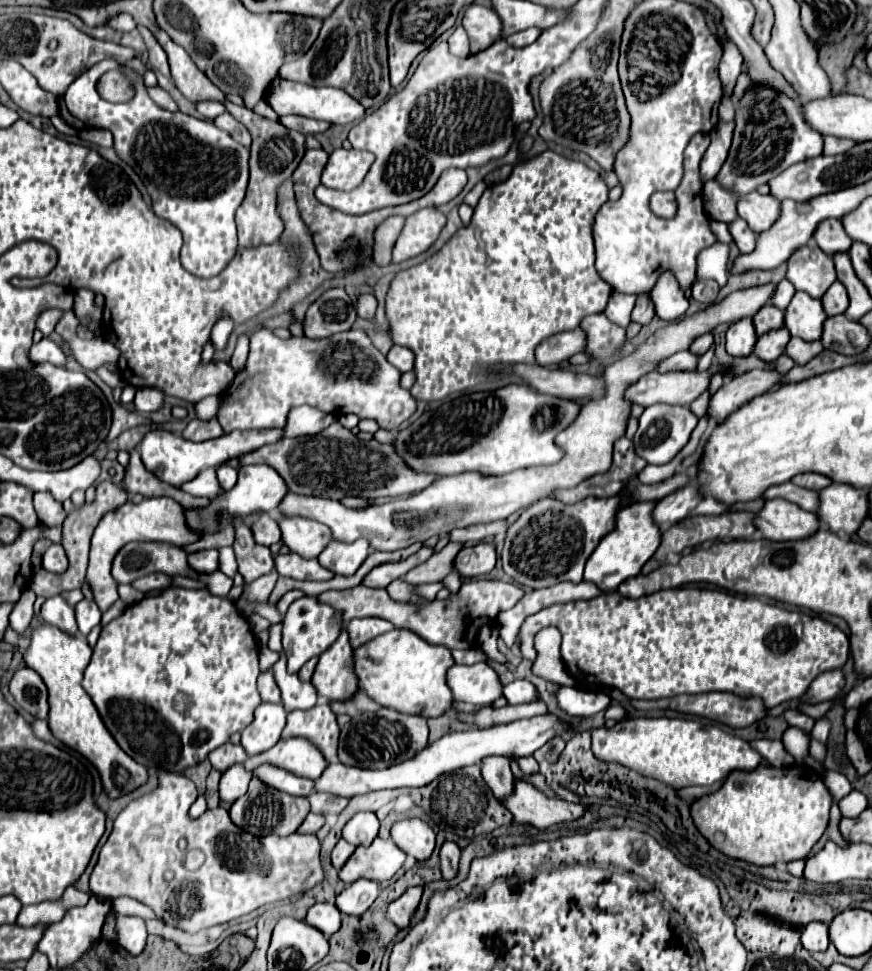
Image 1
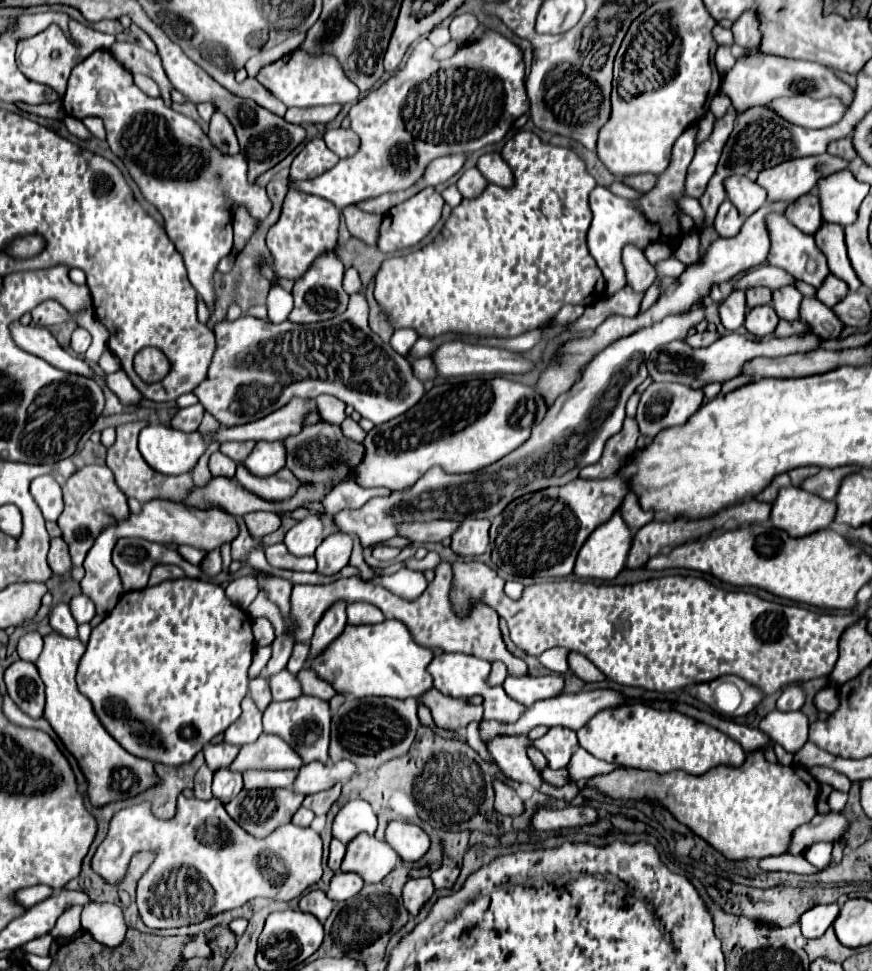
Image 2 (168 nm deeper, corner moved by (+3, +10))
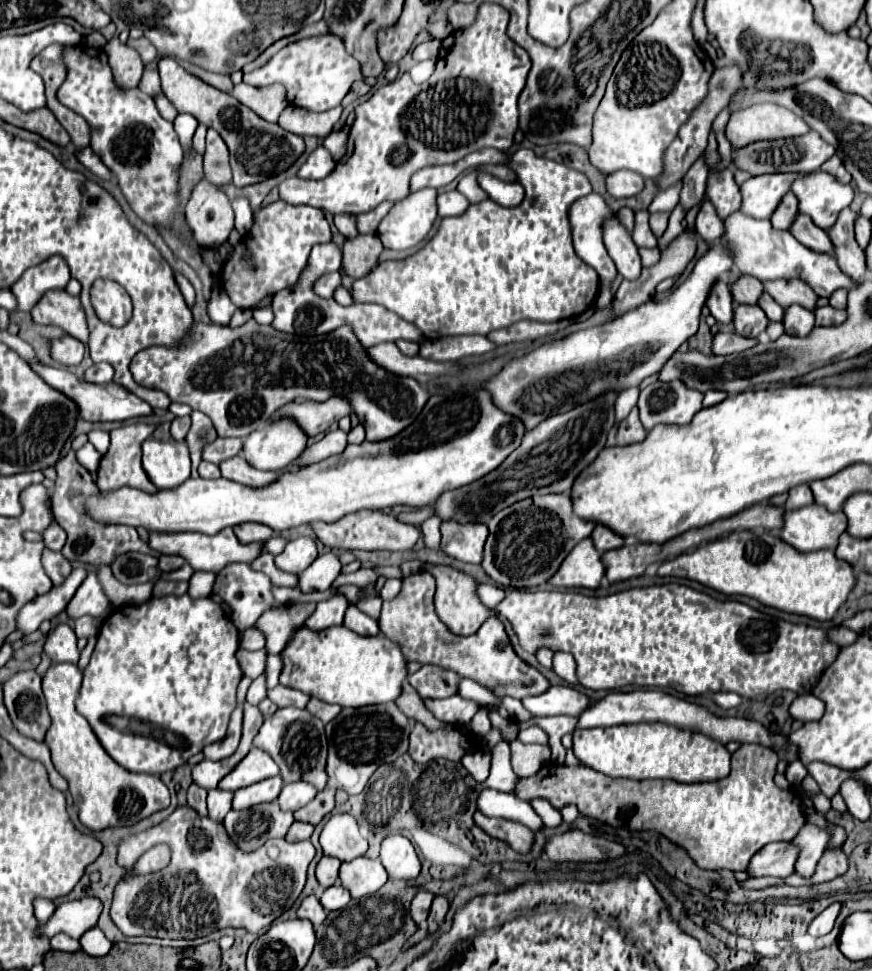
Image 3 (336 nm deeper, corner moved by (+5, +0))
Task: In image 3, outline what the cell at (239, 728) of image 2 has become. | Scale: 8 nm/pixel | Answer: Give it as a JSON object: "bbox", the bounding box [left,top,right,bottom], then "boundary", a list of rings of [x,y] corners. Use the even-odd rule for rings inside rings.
{"bbox":[203,708,243,760],"boundary":[[[235,708],[233,714],[231,714],[231,720],[229,720],[229,730],[227,730],[227,736],[215,744],[209,744],[203,754],[207,760],[223,760],[223,758],[229,758],[237,746],[239,746],[239,738],[241,738],[241,724],[243,724],[243,708]]]}

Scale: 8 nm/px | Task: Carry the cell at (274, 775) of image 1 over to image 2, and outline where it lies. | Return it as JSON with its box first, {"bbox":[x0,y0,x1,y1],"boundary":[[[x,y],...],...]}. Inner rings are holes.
{"bbox":[245,770,299,788],"boundary":[[[245,770],[245,788],[291,788],[299,770]]]}

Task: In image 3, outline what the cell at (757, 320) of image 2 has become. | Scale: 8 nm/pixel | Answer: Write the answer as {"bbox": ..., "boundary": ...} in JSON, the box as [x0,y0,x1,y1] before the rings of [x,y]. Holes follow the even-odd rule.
{"bbox":[733,306,769,338],"boundary":[[[737,306],[733,310],[733,324],[739,336],[745,338],[757,338],[759,332],[763,332],[769,324],[765,312],[759,306]]]}

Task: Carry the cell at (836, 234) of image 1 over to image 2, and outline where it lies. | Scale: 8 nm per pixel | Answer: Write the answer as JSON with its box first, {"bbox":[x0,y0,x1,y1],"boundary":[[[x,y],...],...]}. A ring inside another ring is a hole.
{"bbox":[785,194,823,234],"boundary":[[[805,194],[795,204],[787,208],[785,214],[801,232],[805,234],[815,234],[823,226],[823,214],[821,214],[821,204],[815,194]]]}

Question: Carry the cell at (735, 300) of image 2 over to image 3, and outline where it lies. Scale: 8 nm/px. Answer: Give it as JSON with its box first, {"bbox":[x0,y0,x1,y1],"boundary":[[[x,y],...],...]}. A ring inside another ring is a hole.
{"bbox":[705,280,733,324],"boundary":[[[725,280],[717,282],[717,286],[713,286],[713,290],[709,292],[709,298],[707,298],[705,306],[715,316],[717,322],[727,324],[727,322],[733,320],[733,298],[731,298],[729,284]]]}

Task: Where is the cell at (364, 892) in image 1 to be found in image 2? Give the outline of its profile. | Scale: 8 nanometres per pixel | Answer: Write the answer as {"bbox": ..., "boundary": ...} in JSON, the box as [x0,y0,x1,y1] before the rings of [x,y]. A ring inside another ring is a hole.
{"bbox":[327,872,365,902],"boundary":[[[339,872],[333,876],[331,884],[329,884],[329,890],[327,890],[327,896],[333,900],[333,902],[343,902],[355,894],[361,892],[361,888],[365,886],[363,878],[355,872],[351,874],[345,874],[345,872]]]}

